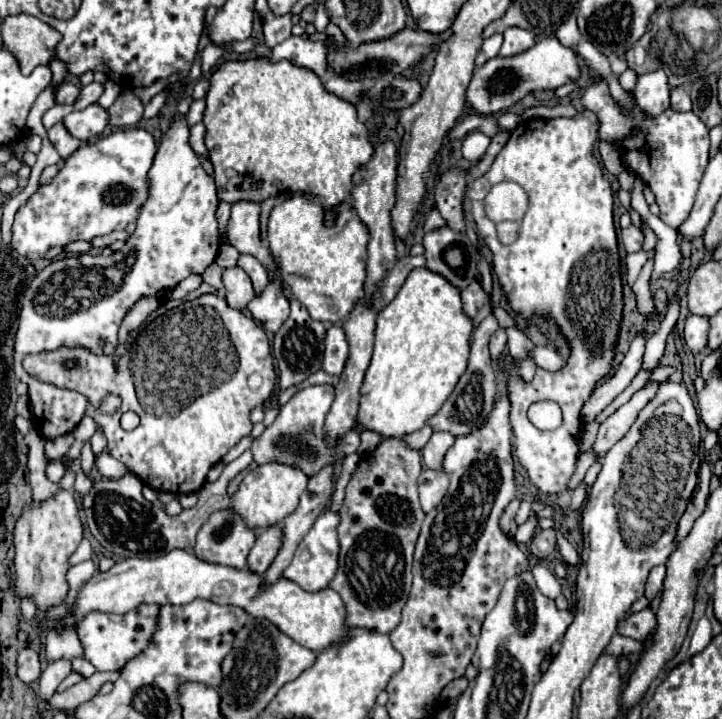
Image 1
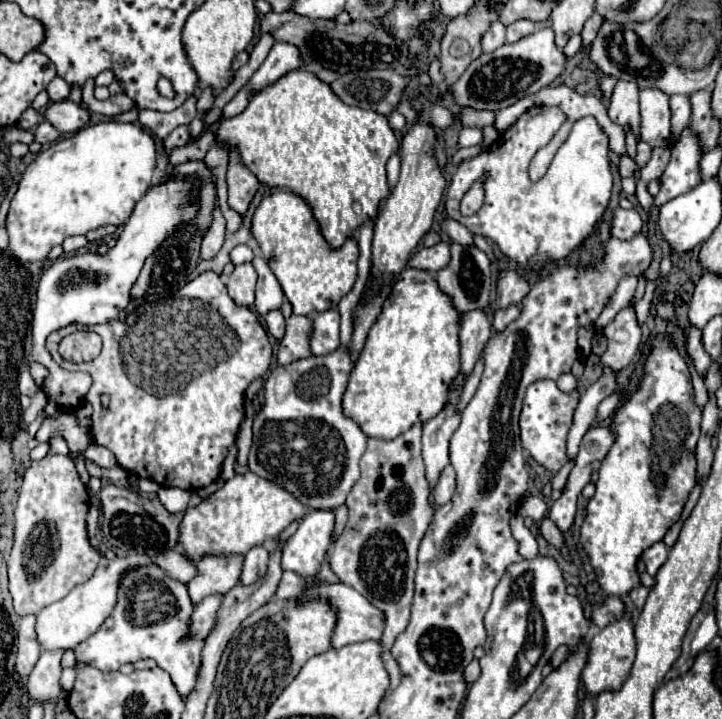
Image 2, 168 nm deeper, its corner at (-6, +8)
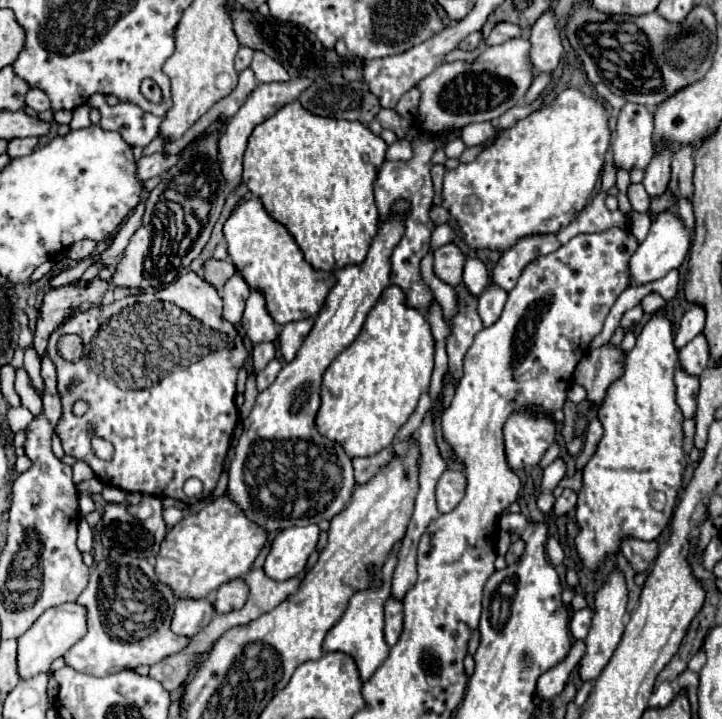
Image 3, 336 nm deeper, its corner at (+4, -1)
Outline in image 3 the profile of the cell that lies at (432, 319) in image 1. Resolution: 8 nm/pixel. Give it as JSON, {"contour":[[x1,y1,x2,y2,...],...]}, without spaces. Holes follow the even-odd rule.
{"contour":[[390,284,376,306,370,310,360,334,356,340,336,356,322,380,322,406,316,416,316,428,320,434,336,440,344,446,350,458,372,456,388,448,402,424,414,414,418,400,430,388,430,376,434,370,434,352,436,342,432,336,430,322,418,310,406,304,406,294,400,286]]}

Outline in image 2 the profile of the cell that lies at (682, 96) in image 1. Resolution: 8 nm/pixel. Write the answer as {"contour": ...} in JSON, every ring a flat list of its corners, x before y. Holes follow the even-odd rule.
{"contour":[[672,95,670,97,670,109,672,109,672,141,682,135,682,131,688,127,692,117,690,99,686,95]]}

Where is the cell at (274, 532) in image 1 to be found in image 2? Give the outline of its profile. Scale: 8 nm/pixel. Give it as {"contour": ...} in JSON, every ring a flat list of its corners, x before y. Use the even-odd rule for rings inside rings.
{"contour":[[252,547,242,563,242,575,240,583,250,585,256,583,268,569,268,551,264,547]]}

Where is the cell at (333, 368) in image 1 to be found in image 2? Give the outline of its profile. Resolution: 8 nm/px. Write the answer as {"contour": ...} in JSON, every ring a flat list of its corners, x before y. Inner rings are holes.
{"contour":[[336,309,312,315,310,351,314,355,332,353,340,345,340,315]]}

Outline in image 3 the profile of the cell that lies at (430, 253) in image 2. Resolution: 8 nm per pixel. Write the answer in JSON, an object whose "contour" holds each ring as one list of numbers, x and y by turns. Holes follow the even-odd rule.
{"contour":[[446,244,434,252,434,274,442,282,452,286,456,280,462,280,462,266,464,254,454,244]]}

